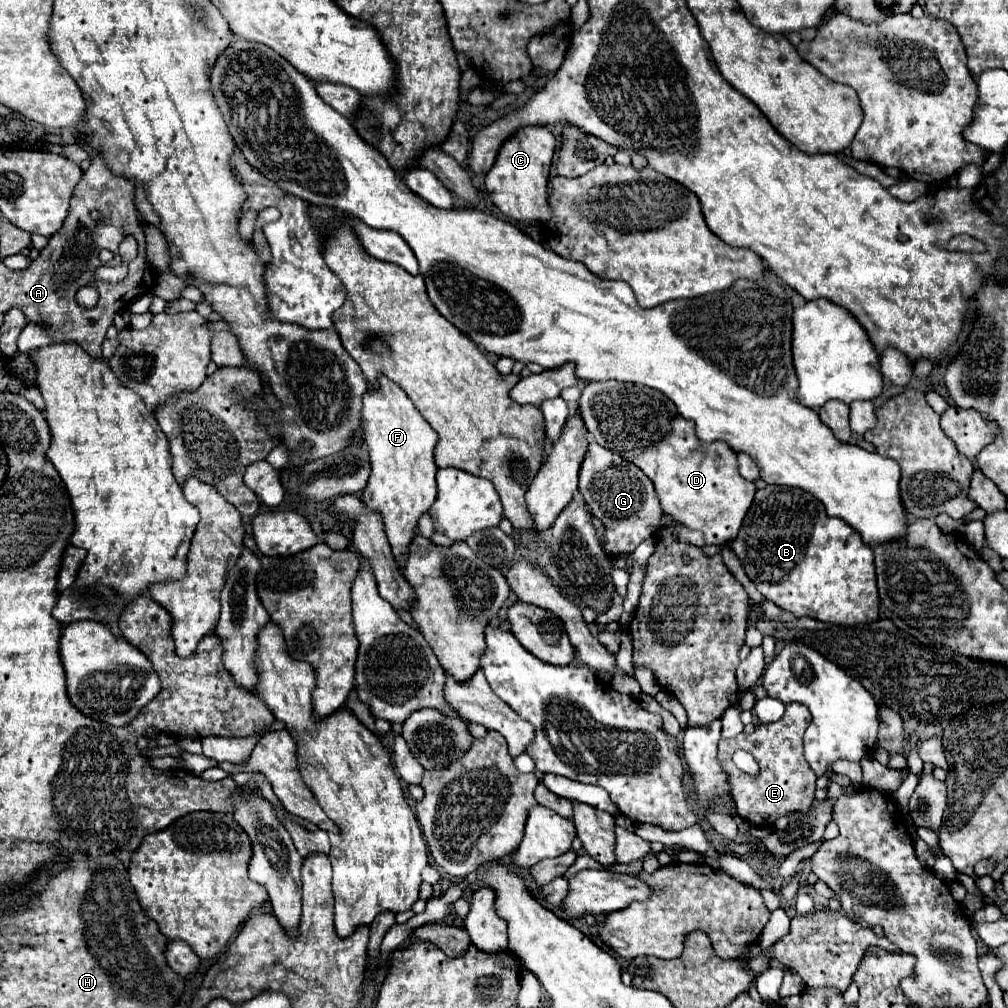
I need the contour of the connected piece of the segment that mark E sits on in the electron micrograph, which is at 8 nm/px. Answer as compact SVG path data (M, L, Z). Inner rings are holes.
M791 702L781 720L759 724L751 734L741 732L735 738L721 738L719 742L719 764L727 772L731 784L731 796L737 806L737 814L743 820L749 820L753 826L773 826L777 818L785 816L787 812L807 812L815 802L815 780L811 766L807 766L804 757L803 737L807 726L811 722L811 714L807 706ZM737 750L747 750L753 754L755 762L759 764L759 774L751 776L741 772L731 756Z

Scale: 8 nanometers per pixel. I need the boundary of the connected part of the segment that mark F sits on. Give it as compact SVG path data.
M387 376L377 378L377 388L367 388L363 394L361 410L361 434L369 448L371 476L363 490L363 500L369 508L383 514L385 532L393 548L393 556L403 566L409 542L415 536L417 518L429 510L435 502L437 486L433 462L433 450L437 444L437 432L421 418L409 396Z

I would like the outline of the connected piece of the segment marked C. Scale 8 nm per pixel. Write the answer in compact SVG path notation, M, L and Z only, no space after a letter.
M525 126L515 132L499 150L493 168L485 176L485 188L491 202L515 222L539 226L551 218L549 206L549 170L555 156L555 136L547 128Z

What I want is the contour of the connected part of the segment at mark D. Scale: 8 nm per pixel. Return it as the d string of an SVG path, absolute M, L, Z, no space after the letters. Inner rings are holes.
M615 380L591 382L585 386L579 398L579 412L595 442L607 446L609 450L615 450L619 456L639 466L639 470L643 470L645 476L655 484L665 516L691 530L703 532L705 544L723 546L733 542L757 488L753 482L747 482L739 476L737 454L725 442L701 442L695 434L695 424L691 420L685 420L665 394L635 384Z

